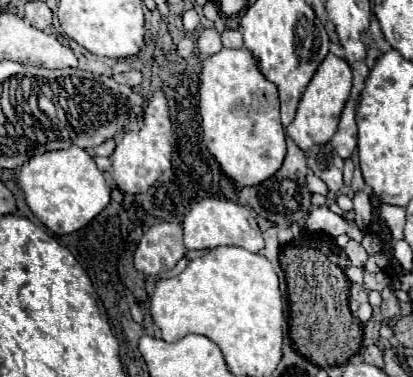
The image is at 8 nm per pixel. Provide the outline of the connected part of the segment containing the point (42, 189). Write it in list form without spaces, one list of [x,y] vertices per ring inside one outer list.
[[[77,146],[33,156],[21,166],[17,184],[23,190],[31,212],[55,234],[71,234],[87,226],[109,204],[111,194],[93,158]]]

